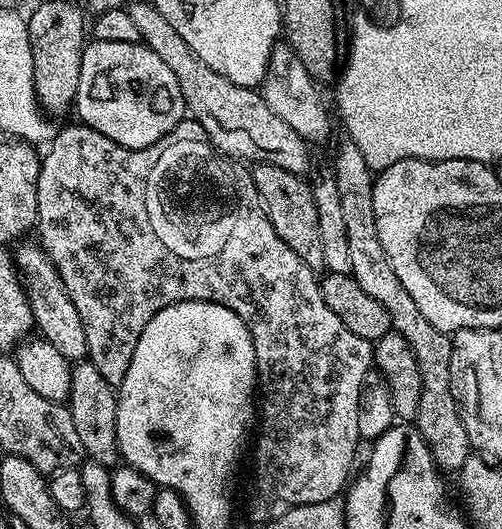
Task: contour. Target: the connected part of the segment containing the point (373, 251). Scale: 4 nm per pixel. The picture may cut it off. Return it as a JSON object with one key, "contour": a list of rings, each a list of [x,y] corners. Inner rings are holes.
{"contour":[[[343,137],[335,151],[333,174],[337,181],[337,193],[341,193],[345,233],[349,236],[350,274],[357,285],[369,293],[369,297],[375,297],[381,301],[381,305],[385,305],[385,313],[389,313],[392,328],[401,333],[405,341],[409,341],[421,369],[421,405],[415,414],[414,426],[418,427],[421,437],[425,437],[440,472],[458,473],[463,470],[465,461],[473,452],[465,433],[465,425],[461,425],[459,406],[453,401],[451,392],[451,340],[448,332],[429,325],[421,309],[417,309],[413,297],[409,297],[405,285],[401,285],[397,273],[393,273],[393,265],[389,265],[385,249],[381,249],[381,237],[377,237],[377,213],[373,209],[373,172],[369,165],[365,165],[361,149],[357,149],[350,137]]]}

